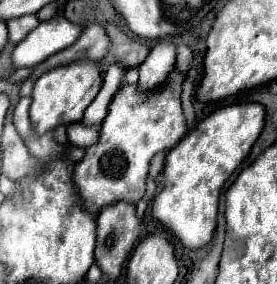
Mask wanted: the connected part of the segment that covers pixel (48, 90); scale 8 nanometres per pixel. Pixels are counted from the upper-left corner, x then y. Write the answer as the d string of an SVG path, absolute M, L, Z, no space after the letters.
M77 60L41 74L33 86L33 96L31 96L33 102L29 110L35 132L45 134L49 130L55 130L57 126L63 124L69 126L73 122L81 122L85 108L95 100L97 92L101 90L101 84L103 84L101 70L99 64L93 60Z

